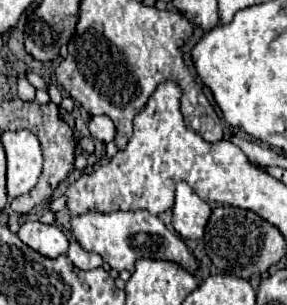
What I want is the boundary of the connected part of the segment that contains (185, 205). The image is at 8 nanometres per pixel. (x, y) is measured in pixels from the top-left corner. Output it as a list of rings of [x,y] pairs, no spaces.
[[[177,183],[173,227],[183,239],[201,239],[209,221],[211,207],[187,183]]]

